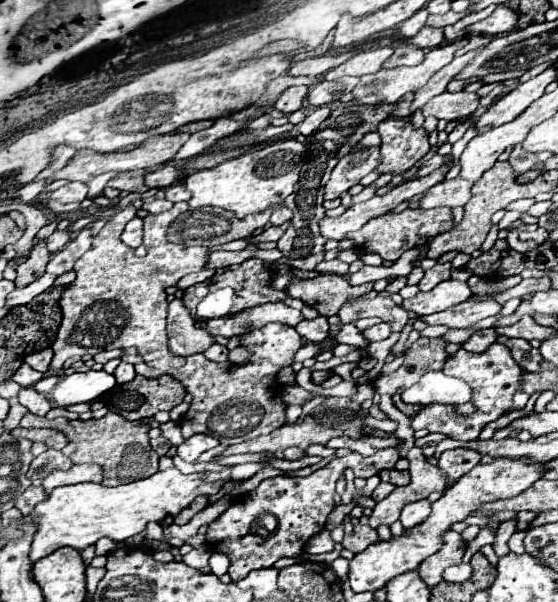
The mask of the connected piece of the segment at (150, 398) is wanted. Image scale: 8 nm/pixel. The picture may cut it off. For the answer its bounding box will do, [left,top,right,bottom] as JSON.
[113,376,185,418]

